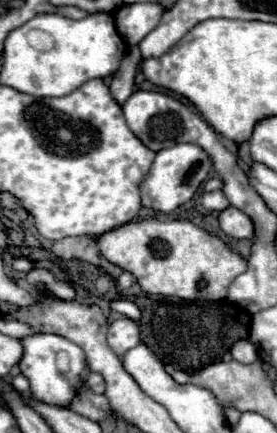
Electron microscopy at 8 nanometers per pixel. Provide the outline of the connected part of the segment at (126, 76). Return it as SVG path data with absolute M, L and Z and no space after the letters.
M131 47L127 61L121 61L119 71L111 77L111 95L115 97L115 101L119 105L123 105L127 101L127 97L133 93L133 77L137 73L137 67L141 63L141 53L137 47Z

